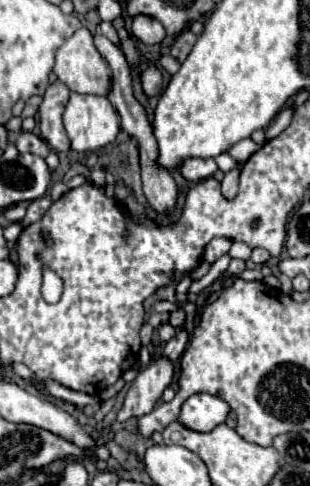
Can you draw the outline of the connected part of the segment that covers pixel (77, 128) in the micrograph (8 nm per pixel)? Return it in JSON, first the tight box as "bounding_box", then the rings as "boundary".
{"bounding_box":[63,93,121,153],"boundary":[[[71,93],[65,113],[63,113],[63,125],[71,139],[71,149],[77,153],[83,153],[83,151],[95,151],[113,143],[117,133],[121,131],[121,117],[107,97]]]}

